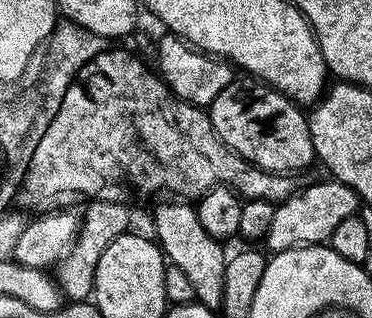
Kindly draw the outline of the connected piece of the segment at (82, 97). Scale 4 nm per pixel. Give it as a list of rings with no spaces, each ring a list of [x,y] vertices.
[[[118,46],[111,47],[109,50],[99,54],[96,58],[92,58],[87,65],[80,69],[78,76],[72,84],[68,86],[63,101],[60,102],[59,112],[52,118],[48,128],[44,130],[44,134],[35,148],[35,153],[32,154],[29,165],[25,169],[24,179],[20,184],[21,190],[23,189],[22,204],[24,207],[31,208],[34,214],[47,214],[55,210],[70,210],[75,207],[73,204],[81,204],[82,206],[87,202],[93,201],[95,198],[101,197],[103,193],[105,193],[102,191],[106,188],[106,180],[118,180],[122,175],[130,176],[131,182],[134,183],[136,187],[143,188],[146,192],[158,192],[161,188],[182,188],[183,194],[188,196],[186,198],[190,200],[201,199],[202,195],[207,193],[208,190],[219,187],[231,188],[238,193],[239,197],[246,200],[281,202],[290,199],[296,188],[296,185],[290,181],[293,179],[287,178],[282,174],[262,172],[247,160],[242,160],[239,156],[235,156],[234,153],[222,143],[222,139],[216,135],[209,115],[207,115],[199,105],[189,104],[188,102],[179,100],[151,69],[150,72],[132,53],[121,52]]]

